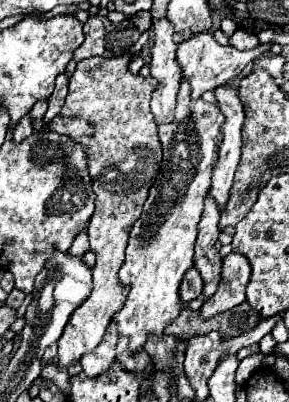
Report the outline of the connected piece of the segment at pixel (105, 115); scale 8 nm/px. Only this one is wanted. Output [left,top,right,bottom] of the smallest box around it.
[33,58,161,368]

